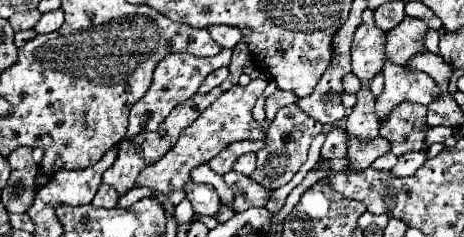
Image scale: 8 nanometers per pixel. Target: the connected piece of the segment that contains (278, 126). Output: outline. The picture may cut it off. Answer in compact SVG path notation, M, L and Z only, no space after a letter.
M287 105L281 107L277 111L277 117L273 119L273 123L267 129L267 137L265 137L265 149L261 149L257 153L257 169L253 175L249 175L249 179L257 181L259 185L265 185L265 189L273 191L283 187L285 183L289 183L293 179L293 175L299 171L299 167L307 161L307 149L313 141L313 137L317 133L321 133L323 125L315 119L311 119L309 115L303 113L303 109L299 105Z

